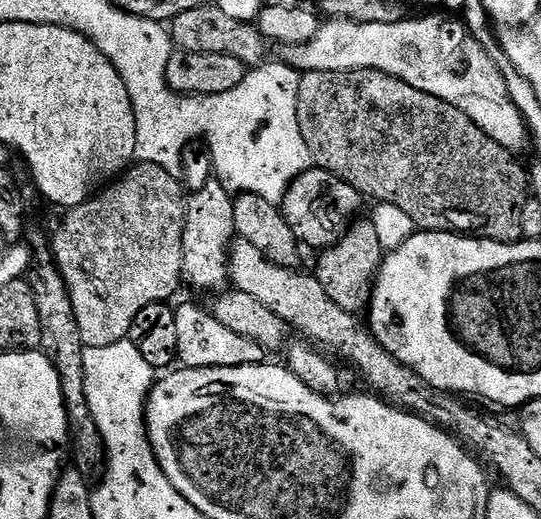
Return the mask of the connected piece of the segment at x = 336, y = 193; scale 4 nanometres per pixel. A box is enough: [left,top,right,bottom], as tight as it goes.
[282,165,361,249]

